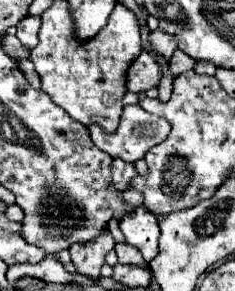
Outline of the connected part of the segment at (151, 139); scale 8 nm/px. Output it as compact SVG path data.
M125 106L123 116L121 116L121 124L119 124L119 132L107 134L97 124L93 124L89 128L89 132L91 132L93 144L99 150L107 152L111 158L121 158L125 162L137 162L139 158L143 158L147 154L147 148L161 144L169 136L169 124L161 116L155 116L155 114L145 112L141 106Z

